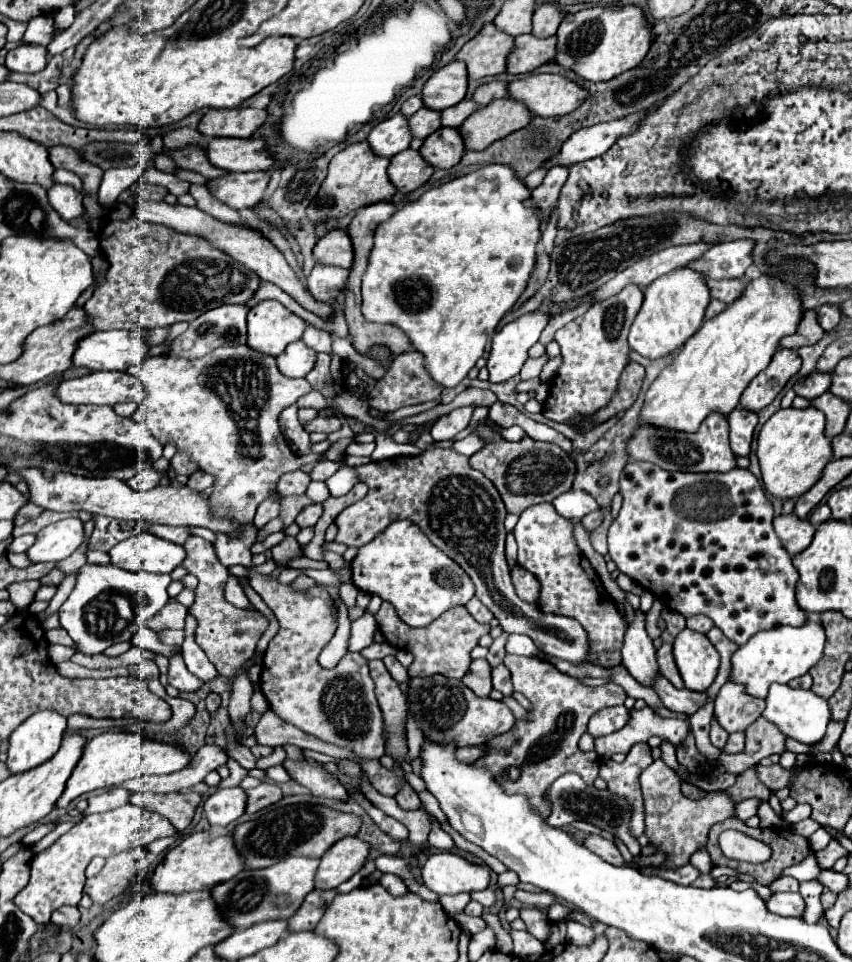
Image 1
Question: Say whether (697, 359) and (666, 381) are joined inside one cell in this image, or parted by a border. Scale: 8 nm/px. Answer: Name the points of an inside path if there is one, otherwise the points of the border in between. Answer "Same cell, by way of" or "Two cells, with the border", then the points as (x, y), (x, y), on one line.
Same cell, by way of (684, 376)

